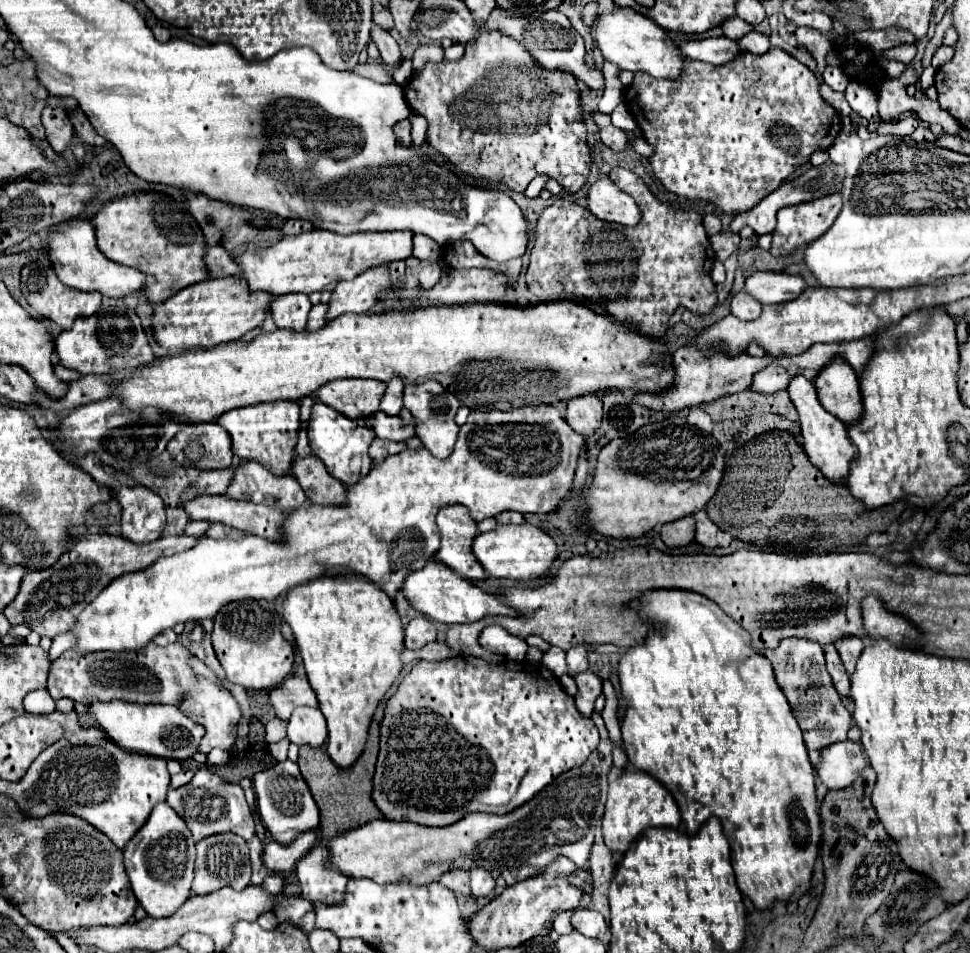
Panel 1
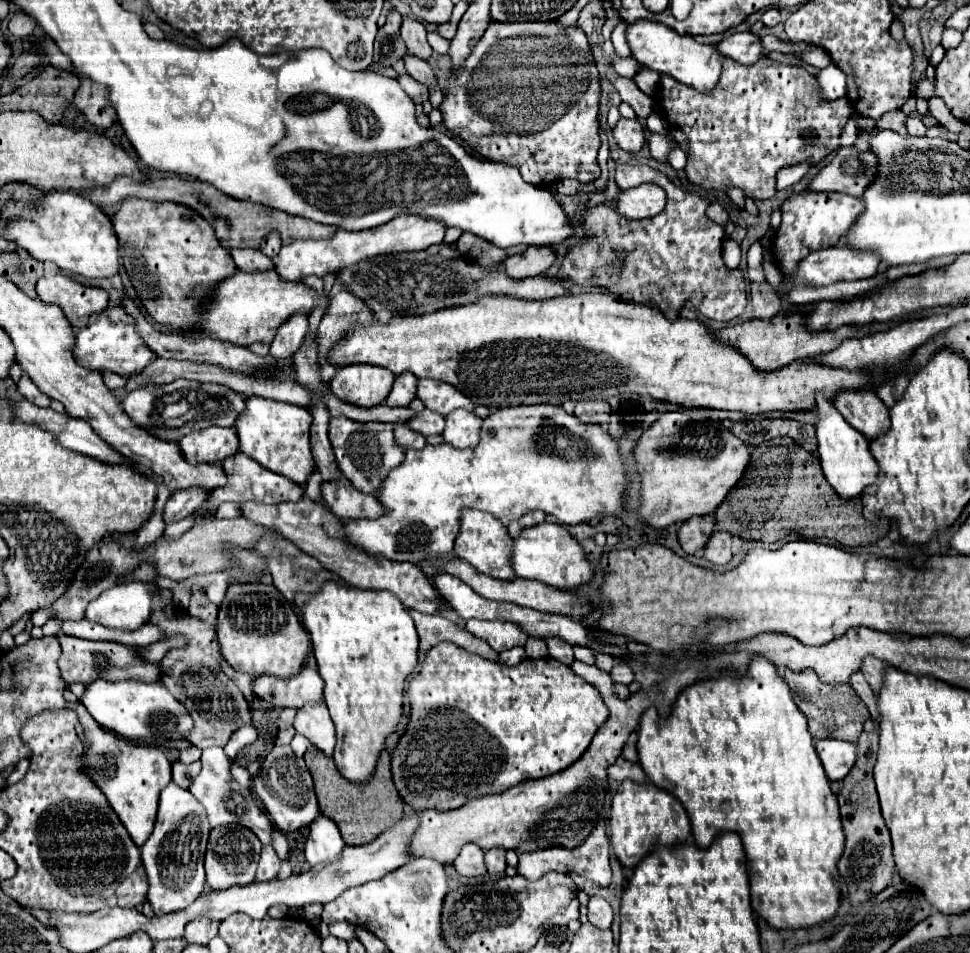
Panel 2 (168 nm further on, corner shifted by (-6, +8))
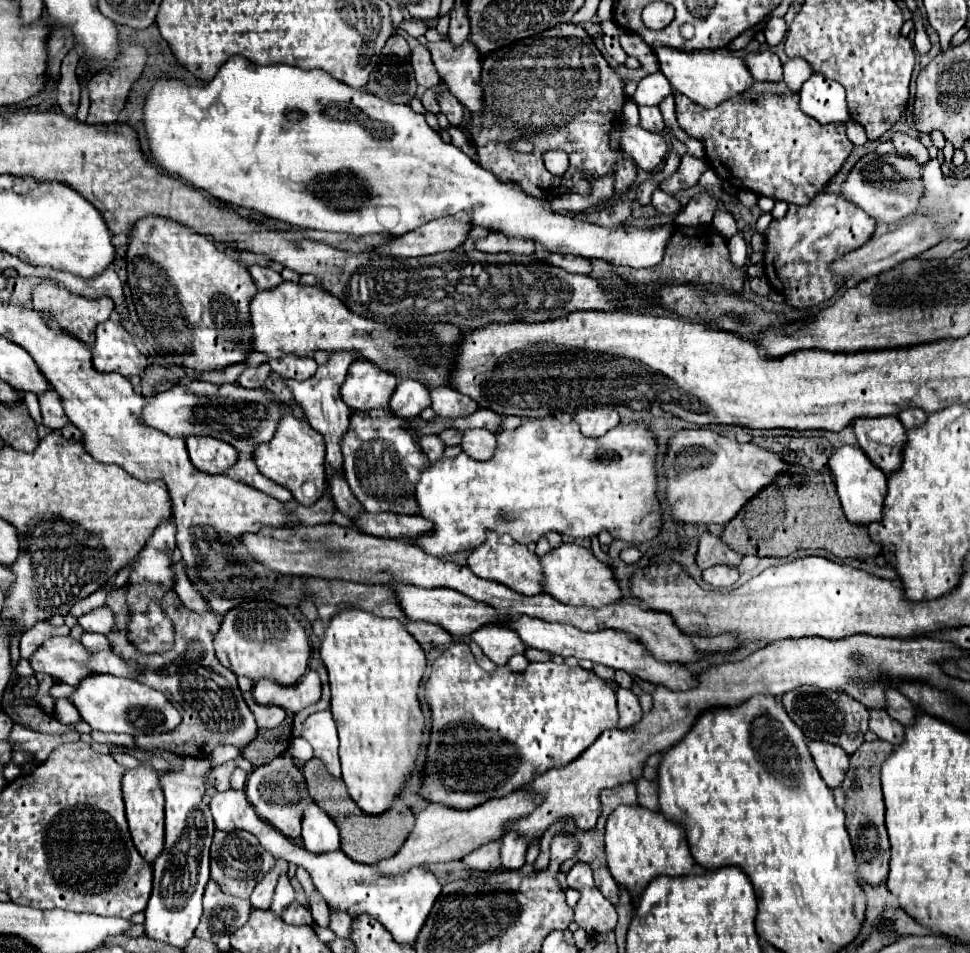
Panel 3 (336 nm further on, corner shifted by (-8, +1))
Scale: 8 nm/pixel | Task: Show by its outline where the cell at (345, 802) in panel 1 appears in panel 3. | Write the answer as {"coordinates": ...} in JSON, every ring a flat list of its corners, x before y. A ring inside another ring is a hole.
{"coordinates":[[312,758,304,764,304,776,306,776,306,784,314,804,318,804,326,814,334,818,342,838,342,852,350,856,354,862,372,864,372,862,384,860,386,856,394,854,398,850,398,844,402,844,402,840,406,840,406,836,410,834,410,828,414,826,416,816,410,812,410,808,404,804,400,796,394,798,392,806,386,812,372,816,362,812,354,804,354,800,346,792,344,782,340,778,334,778,318,758]]}

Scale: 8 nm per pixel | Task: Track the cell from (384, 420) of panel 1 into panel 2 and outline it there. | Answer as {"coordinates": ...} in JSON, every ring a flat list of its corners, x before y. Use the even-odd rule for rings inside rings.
{"coordinates":[[424,409,422,413,418,413,406,425,410,425,410,429,414,429,414,431,418,431,422,435,442,435,442,431,444,431,444,417]]}

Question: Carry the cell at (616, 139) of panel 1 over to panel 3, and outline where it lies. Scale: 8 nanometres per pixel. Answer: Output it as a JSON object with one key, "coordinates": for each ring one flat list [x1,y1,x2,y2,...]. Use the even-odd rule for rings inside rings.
{"coordinates":[[640,126,624,128,620,146,628,156,632,156,638,168,648,172,654,170,662,162,668,150,668,144,662,134,652,134]]}

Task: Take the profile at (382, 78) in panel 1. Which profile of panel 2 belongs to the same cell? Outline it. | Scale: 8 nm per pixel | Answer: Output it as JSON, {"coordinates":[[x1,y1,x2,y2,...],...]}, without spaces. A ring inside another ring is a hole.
{"coordinates":[[400,75,398,83,402,85,402,89,412,97,412,101,416,105,422,105,424,101,428,101,428,87,424,87,422,83,418,83,416,79,412,79,410,75]]}

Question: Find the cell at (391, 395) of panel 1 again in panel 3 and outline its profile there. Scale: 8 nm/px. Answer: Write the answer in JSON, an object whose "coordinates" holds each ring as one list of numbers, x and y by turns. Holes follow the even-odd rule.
{"coordinates":[[402,378,390,398,390,410,400,418,418,416,428,406,430,406,428,388,412,378]]}

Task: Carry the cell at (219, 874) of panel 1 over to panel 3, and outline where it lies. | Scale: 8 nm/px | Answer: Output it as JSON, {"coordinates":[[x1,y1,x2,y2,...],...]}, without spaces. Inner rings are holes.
{"coordinates":[[216,830,214,842,210,848,210,870,212,870,212,880,220,886,222,892,238,898,250,898,250,892,254,890,258,880,262,880,262,876,274,866,274,862,276,860,270,856,270,852,266,852,250,832]]}

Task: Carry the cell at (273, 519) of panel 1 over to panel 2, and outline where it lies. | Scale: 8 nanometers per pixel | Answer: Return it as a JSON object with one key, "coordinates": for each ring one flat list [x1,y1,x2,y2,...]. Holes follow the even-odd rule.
{"coordinates":[[306,497,296,503,282,503,282,505,264,505,264,503,244,503,242,505,244,517,254,523,260,523,268,529,276,529,292,541,298,549,308,553,310,557,318,559,322,567,336,573,344,579,344,583,360,589,372,591,390,591,396,595,406,609,416,609,422,613,438,613,442,609,444,599,440,597,432,579,428,579,418,565,396,565,396,561,384,561,384,557,366,557,360,549,348,549,344,545,344,537,340,537,340,517,332,515,324,503,314,503]]}

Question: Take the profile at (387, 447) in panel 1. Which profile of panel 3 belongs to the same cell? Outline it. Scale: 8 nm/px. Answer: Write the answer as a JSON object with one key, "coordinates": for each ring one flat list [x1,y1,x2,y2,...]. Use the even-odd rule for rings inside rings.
{"coordinates":[[420,436,418,438,418,444,420,444,422,452,426,452,426,456,428,456,430,462,442,458,444,444,442,444,442,440,438,440,438,436]]}

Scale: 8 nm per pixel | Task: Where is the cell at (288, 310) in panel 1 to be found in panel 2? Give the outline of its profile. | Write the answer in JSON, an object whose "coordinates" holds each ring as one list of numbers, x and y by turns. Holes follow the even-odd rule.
{"coordinates":[[306,315,290,317,286,323,280,325,280,329,270,345,270,355,276,359,294,357,294,353,304,343,306,331,308,331,308,317]]}

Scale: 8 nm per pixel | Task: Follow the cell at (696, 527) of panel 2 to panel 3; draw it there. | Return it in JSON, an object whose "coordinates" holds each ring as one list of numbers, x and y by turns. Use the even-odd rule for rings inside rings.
{"coordinates":[[704,530,698,538,698,552,696,552,696,564,700,570,706,570,716,564,726,564,726,566,736,566,740,562,740,554,730,550,720,536,710,534]]}

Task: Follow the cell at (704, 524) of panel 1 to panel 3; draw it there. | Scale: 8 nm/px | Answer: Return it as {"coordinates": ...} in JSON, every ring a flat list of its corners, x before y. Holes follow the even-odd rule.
{"coordinates":[[712,566,702,572,702,578,714,588,730,588,738,580,738,572,732,566]]}

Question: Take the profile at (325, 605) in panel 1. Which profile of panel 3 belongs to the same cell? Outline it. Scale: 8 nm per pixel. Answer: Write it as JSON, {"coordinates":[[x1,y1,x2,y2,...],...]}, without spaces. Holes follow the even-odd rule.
{"coordinates":[[346,608,332,616,326,626,320,656,328,670,332,690,332,714,340,736,342,780,352,800,368,814,384,812,392,798,400,794,402,780,414,770,414,760,422,742,424,716,418,702,418,684,426,670,426,654,422,646,406,632,406,626,396,618,378,618,360,608]]}

